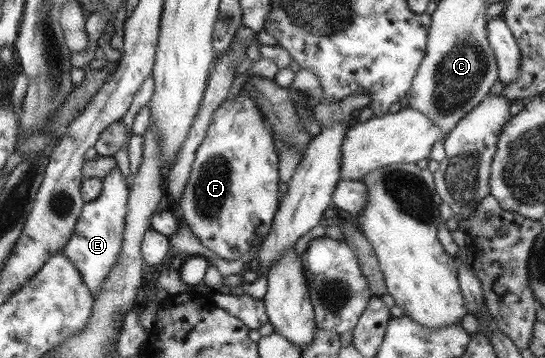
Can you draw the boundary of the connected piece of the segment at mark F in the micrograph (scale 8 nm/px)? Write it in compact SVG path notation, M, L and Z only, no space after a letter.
M241 89L237 96L223 101L212 112L204 138L194 152L190 174L184 184L182 196L178 200L179 216L184 219L184 223L202 246L222 260L236 261L239 264L246 259L246 253L250 248L260 245L260 242L264 241L269 234L280 200L277 188L278 155L274 151L269 129L256 103L251 100L246 90Z

